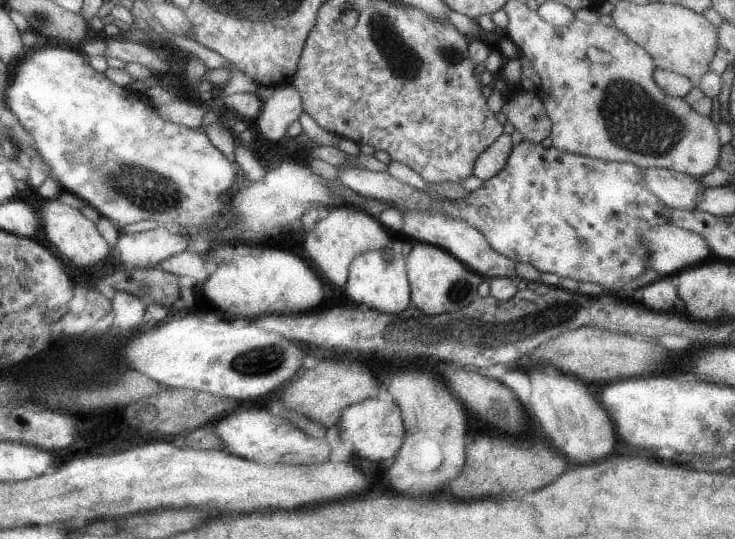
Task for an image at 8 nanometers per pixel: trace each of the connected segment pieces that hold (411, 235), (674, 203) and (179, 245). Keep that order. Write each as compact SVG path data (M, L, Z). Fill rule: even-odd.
M403 211L403 225L400 235L412 242L423 242L445 250L458 262L461 262L468 270L479 274L483 279L494 277L516 277L514 262L501 254L498 254L481 235L479 230L473 228L462 219L448 216L440 211Z
M649 168L642 170L642 184L651 192L659 201L663 202L665 207L692 211L698 201L698 195L704 190L696 178L686 176L668 169Z
M164 226L153 230L134 234L119 232L117 244L111 249L110 256L115 259L116 267L155 267L162 259L170 258L175 254L184 252L189 244L189 236L171 234Z

